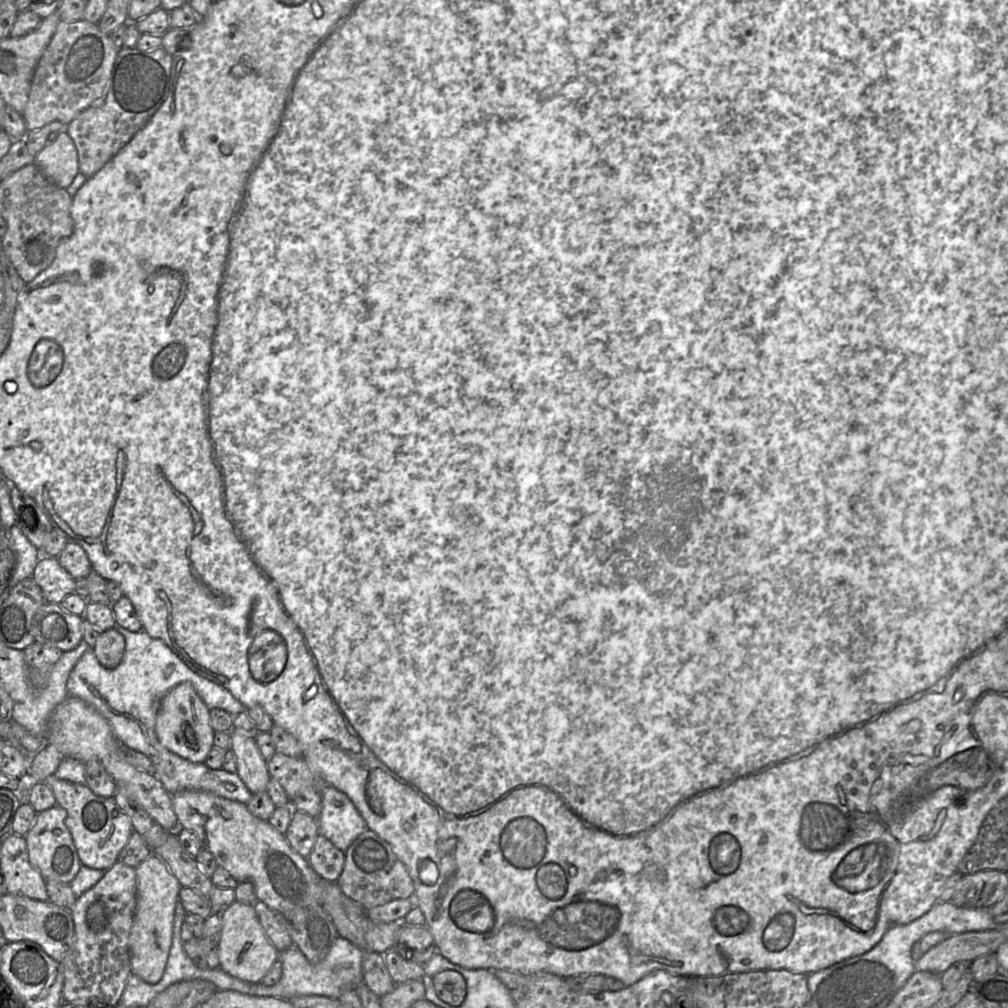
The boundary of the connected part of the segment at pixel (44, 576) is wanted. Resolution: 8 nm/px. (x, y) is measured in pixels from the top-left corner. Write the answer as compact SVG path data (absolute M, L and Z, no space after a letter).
M57 557L40 559L32 577L49 603L60 604L75 591L75 579L60 565Z

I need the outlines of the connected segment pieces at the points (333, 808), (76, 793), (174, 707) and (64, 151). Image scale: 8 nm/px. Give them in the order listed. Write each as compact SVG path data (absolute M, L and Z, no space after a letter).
M325 785L320 795L322 808L316 818L319 834L345 853L353 841L368 829L367 823L347 795L333 786Z
M53 774L47 776L43 782L52 790L56 804L66 810L65 825L71 833L81 865L106 871L118 861L118 856L127 844L133 831L130 818L117 805L114 797L101 797L92 792L86 784L73 783L59 779Z
M182 682L170 689L161 701L155 733L161 745L174 754L194 763L204 763L213 747L215 731L210 725L209 709L192 684Z
M64 130L39 151L34 162L50 181L64 189L79 172L76 147Z

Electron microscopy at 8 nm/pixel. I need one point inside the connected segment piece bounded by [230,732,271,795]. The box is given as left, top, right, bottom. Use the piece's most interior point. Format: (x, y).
(252, 769)

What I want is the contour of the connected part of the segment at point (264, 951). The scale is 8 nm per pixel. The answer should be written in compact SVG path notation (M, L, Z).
M234 901L221 913L222 932L218 942L220 968L245 982L261 983L278 960L279 951L268 939L254 906Z

